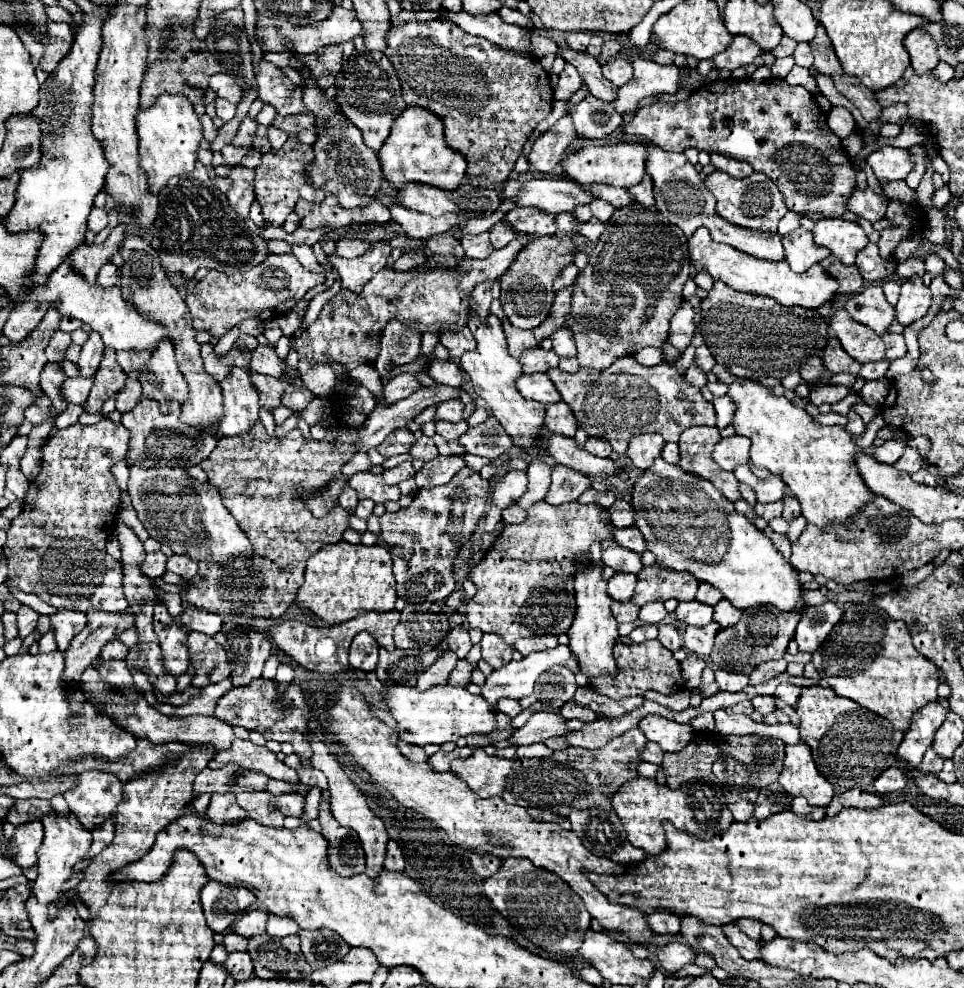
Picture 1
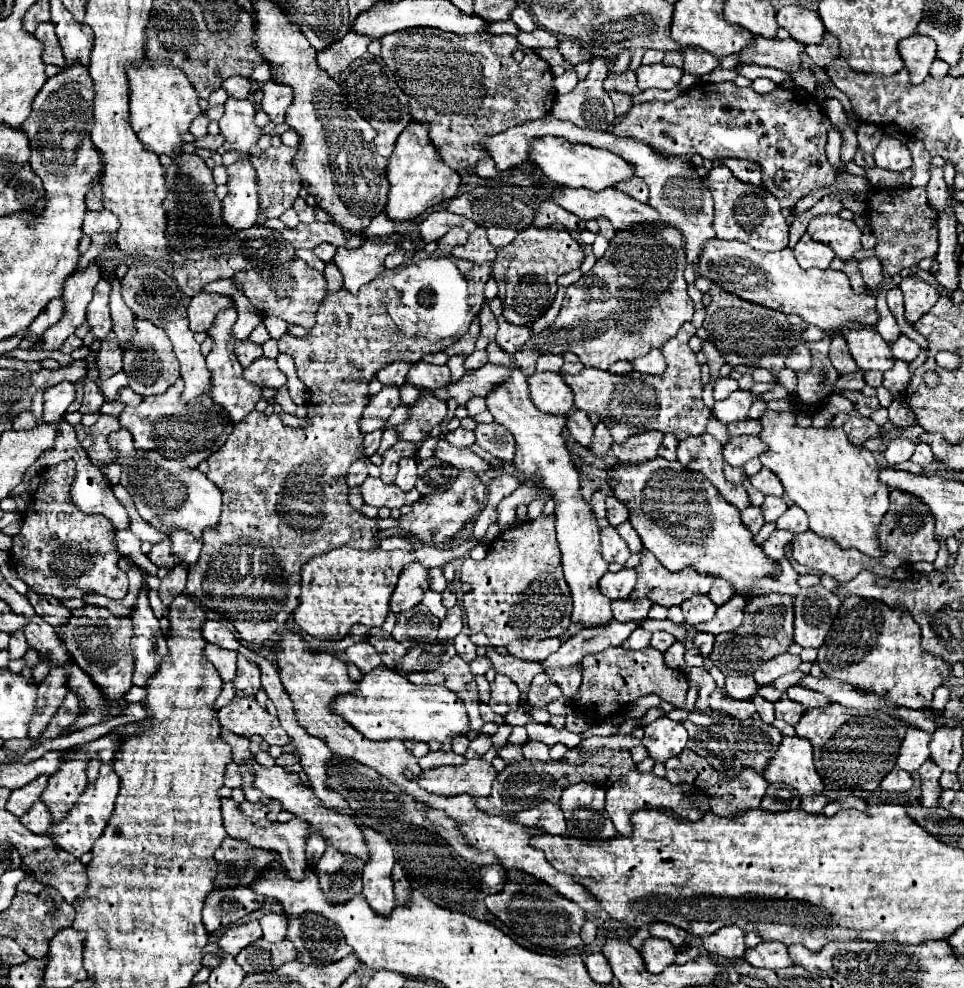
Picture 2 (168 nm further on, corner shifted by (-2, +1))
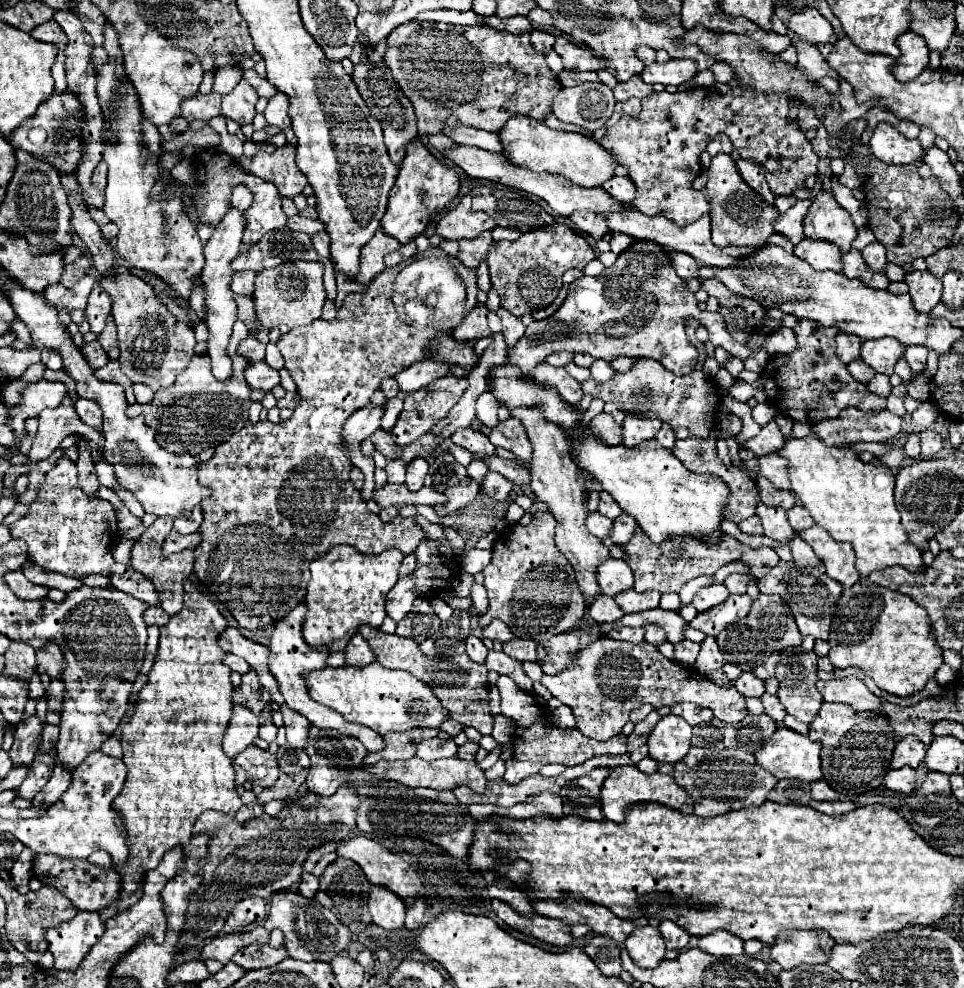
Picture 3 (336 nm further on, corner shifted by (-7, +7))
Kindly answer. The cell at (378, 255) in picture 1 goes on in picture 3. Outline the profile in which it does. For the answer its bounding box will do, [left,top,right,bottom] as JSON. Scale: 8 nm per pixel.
[355,229,401,285]

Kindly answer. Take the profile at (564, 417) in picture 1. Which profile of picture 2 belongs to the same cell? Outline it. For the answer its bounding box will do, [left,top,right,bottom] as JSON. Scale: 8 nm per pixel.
[566,411,594,447]

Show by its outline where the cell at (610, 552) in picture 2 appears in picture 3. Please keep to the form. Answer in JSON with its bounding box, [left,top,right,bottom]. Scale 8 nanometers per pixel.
[585,511,613,539]

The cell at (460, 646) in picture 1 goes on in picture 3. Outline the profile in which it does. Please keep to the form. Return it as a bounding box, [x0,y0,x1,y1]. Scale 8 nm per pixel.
[465,635,487,663]

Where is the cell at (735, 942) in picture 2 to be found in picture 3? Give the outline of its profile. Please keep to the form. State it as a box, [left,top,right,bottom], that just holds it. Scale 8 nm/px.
[699,929,745,957]

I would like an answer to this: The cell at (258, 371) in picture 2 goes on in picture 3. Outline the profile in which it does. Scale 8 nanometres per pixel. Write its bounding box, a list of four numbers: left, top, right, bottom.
[245,361,281,391]

